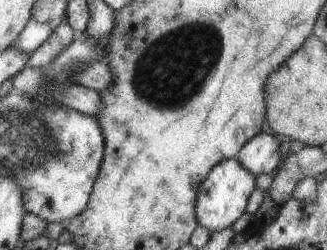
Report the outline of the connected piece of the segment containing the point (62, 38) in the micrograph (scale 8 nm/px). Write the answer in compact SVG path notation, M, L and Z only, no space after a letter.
M66 18L61 24L30 54L25 67L42 67L73 40L74 30L67 24Z

